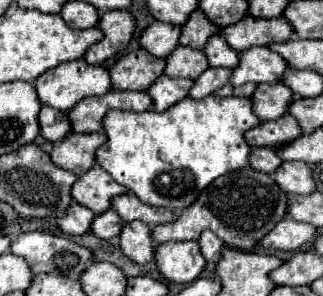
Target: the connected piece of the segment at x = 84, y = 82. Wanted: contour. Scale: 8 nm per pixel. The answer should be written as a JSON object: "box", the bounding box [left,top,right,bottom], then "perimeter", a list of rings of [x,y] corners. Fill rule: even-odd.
{"box":[34,60,112,112],"perimeter":[[[86,60],[66,62],[66,64],[60,64],[58,68],[50,68],[34,82],[34,86],[38,90],[38,96],[40,96],[42,104],[58,108],[58,110],[64,110],[64,112],[68,112],[68,108],[74,108],[74,104],[78,104],[82,98],[104,96],[106,92],[112,90],[108,68],[92,66]]]}

